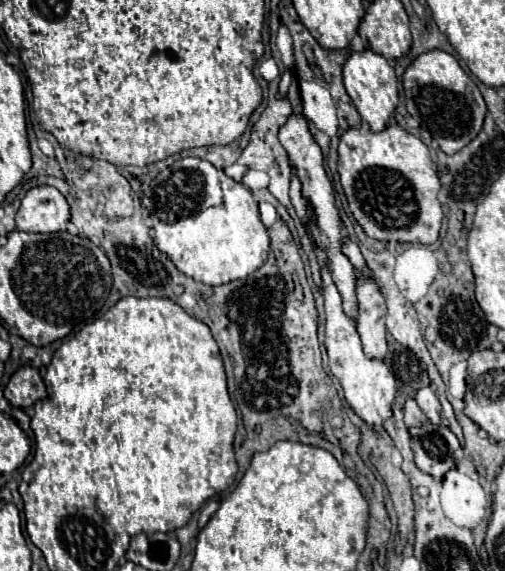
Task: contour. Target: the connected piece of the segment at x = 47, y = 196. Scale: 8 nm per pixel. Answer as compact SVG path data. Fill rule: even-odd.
M34 186L22 198L16 212L16 228L22 232L58 232L66 230L70 206L52 186Z

